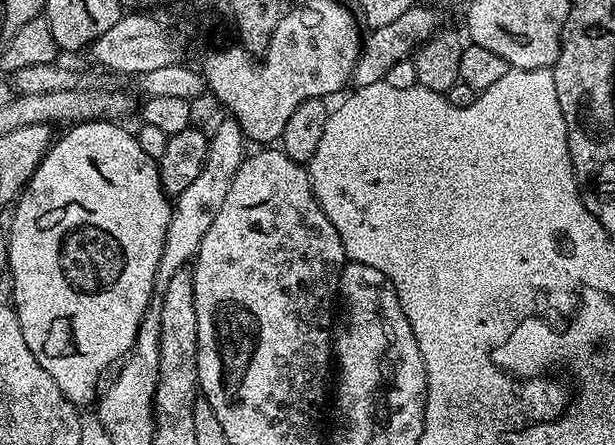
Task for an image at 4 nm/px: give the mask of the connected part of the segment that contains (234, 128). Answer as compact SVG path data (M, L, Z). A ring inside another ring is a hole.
M225 117L222 126L213 135L208 136L208 152L202 165L202 173L194 177L194 182L180 195L175 196L172 203L170 225L166 229L166 241L162 249L162 257L158 261L157 284L163 285L185 268L195 256L200 247L206 229L218 217L218 209L222 209L222 201L226 201L226 193L230 193L230 181L234 181L234 173L240 168L240 162L246 158L246 140L238 121Z

